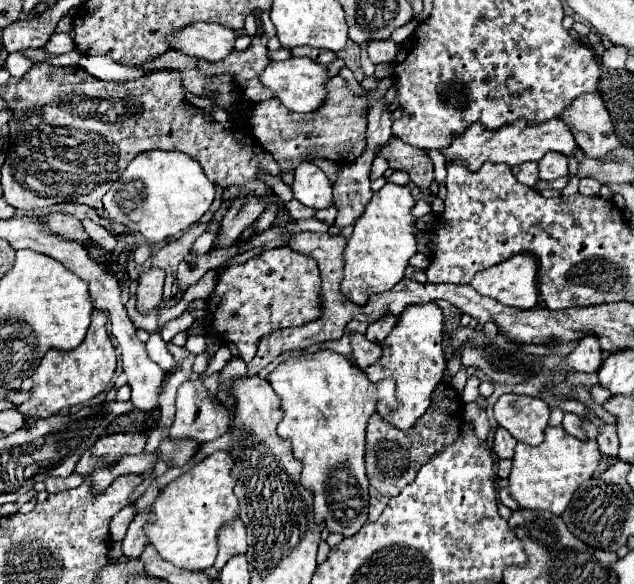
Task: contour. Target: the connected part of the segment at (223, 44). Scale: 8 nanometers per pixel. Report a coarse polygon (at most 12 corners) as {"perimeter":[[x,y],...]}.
{"perimeter":[[196,22],[170,32],[172,50],[218,62],[232,52],[236,32]]}

